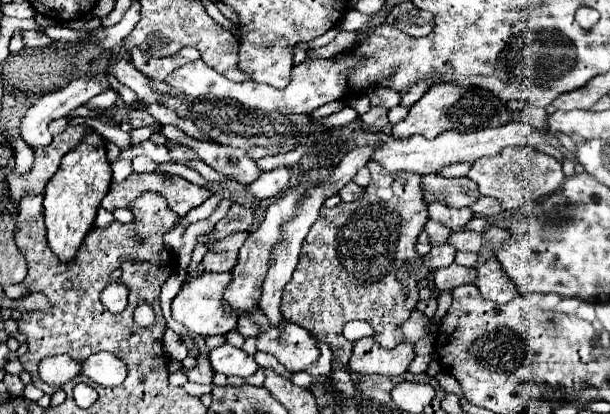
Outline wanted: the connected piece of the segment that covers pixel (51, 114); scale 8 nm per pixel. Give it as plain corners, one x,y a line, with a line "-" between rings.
80,78
70,82
66,88
42,96
34,106
28,108
22,122
22,138
30,148
44,148
52,142
48,124
54,118
68,114
70,110
86,104
96,94
110,88
108,78

